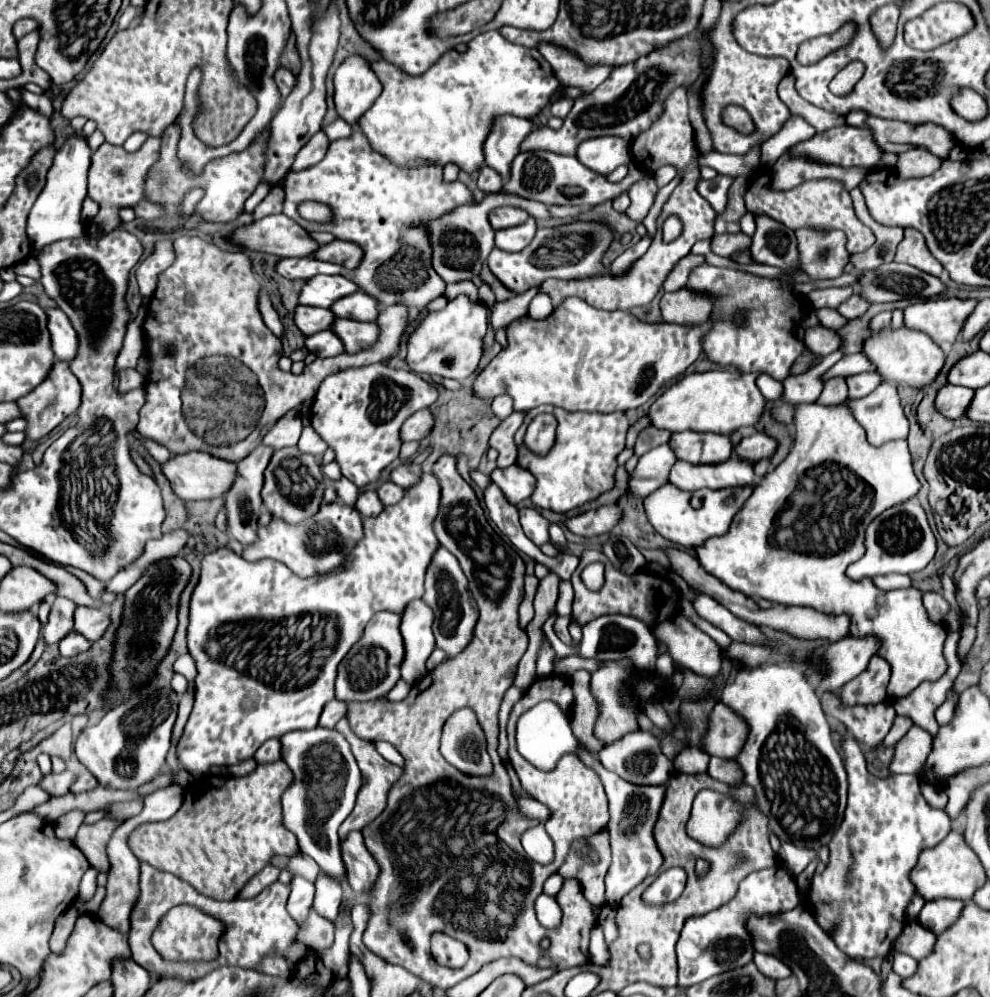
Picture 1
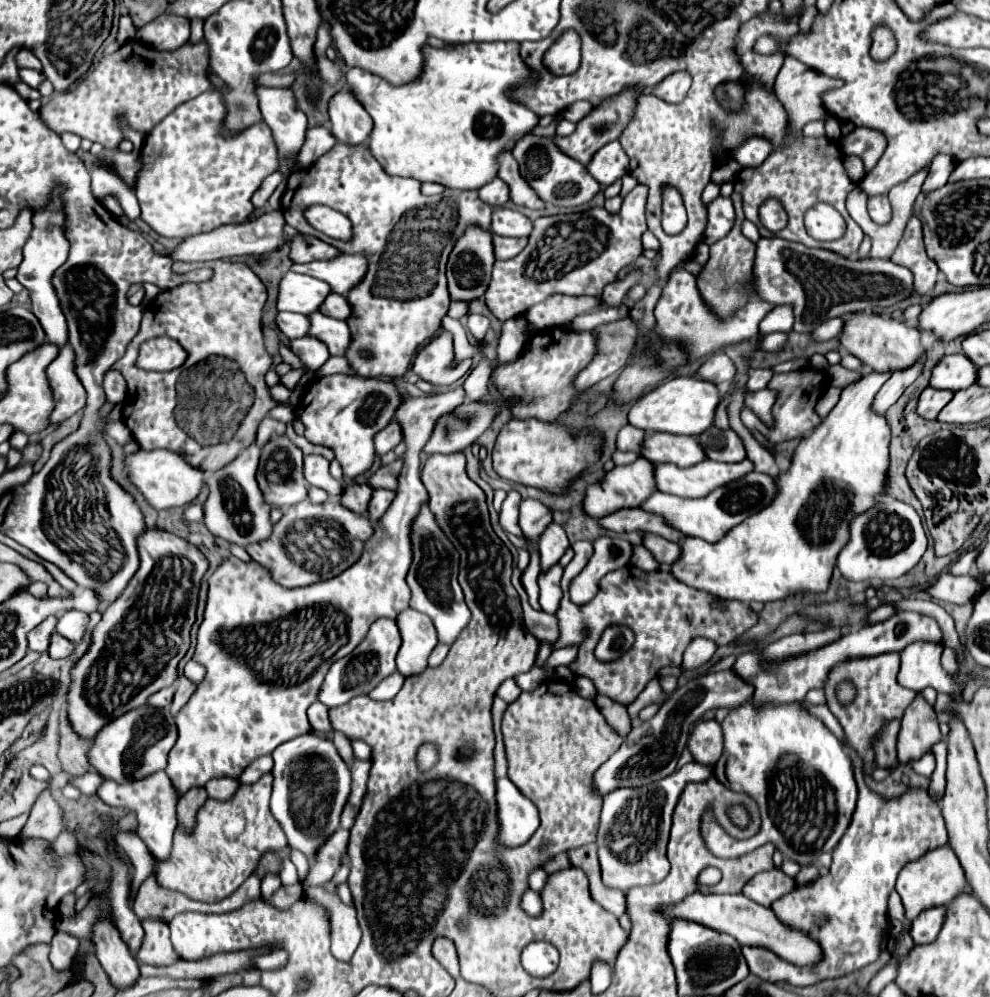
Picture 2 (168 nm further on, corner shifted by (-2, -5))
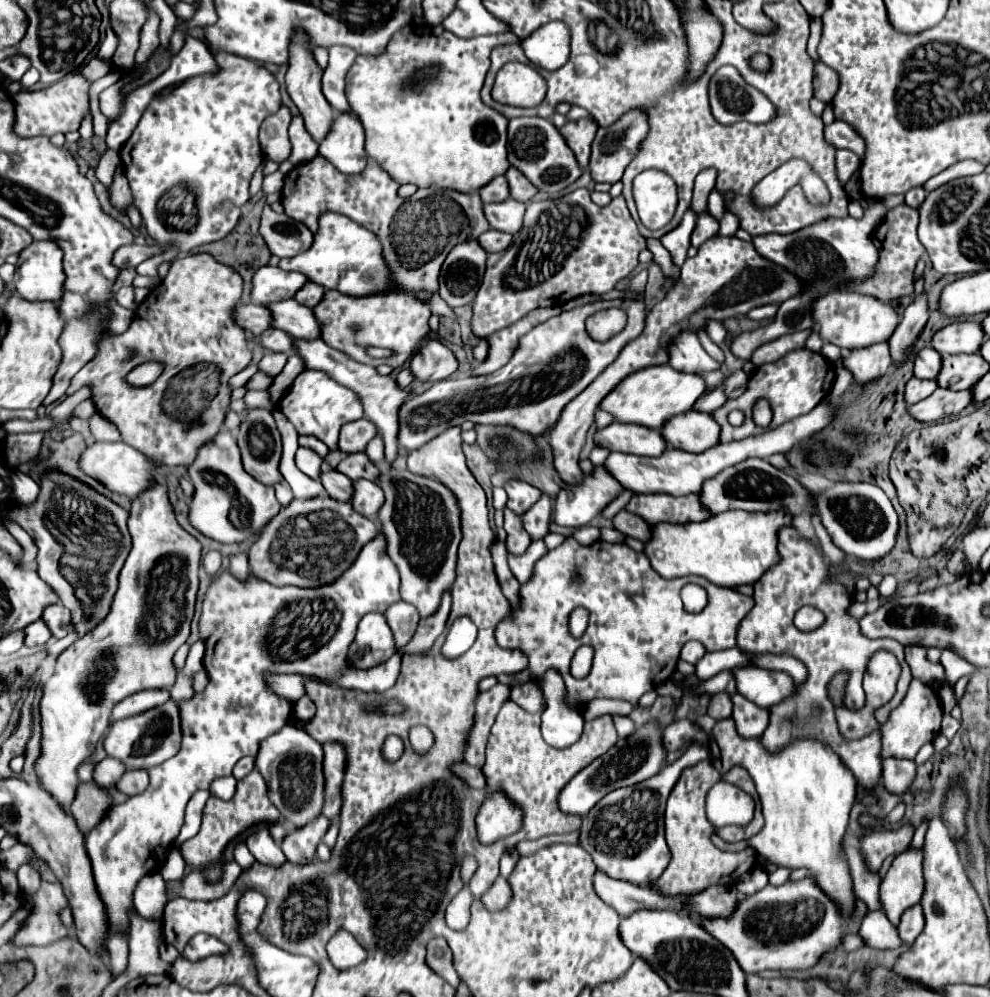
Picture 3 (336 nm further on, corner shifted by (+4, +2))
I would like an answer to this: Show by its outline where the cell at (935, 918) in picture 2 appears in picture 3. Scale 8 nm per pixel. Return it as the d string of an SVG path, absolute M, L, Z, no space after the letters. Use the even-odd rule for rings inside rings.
M914 905L904 911L902 921L898 925L898 937L904 941L904 945L912 945L914 939L922 933L924 929L924 913L922 905Z

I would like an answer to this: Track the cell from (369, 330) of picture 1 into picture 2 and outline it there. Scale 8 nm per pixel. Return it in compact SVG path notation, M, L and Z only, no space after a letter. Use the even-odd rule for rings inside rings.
M312 312L308 320L312 320L312 332L308 332L308 336L316 336L320 342L324 342L328 346L330 356L344 356L350 344L348 324L344 320L328 318L320 312Z

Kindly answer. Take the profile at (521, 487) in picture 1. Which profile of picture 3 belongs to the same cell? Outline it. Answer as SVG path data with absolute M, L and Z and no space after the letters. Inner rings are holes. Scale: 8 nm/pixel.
M504 509L504 529L508 533L508 541L506 541L506 547L512 555L522 555L526 553L528 545L532 543L530 535L526 533L524 525L522 525L522 519L512 513L510 509Z

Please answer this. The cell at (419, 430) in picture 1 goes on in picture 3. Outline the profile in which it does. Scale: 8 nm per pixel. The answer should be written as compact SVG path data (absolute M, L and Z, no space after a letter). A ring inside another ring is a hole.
M358 419L352 421L350 425L346 425L346 429L342 429L342 439L340 439L340 449L346 453L358 453L364 451L366 445L378 435L378 427L368 421L368 419Z

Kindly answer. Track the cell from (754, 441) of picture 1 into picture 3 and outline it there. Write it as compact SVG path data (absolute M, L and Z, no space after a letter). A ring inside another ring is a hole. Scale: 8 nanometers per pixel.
M692 409L682 417L672 417L666 423L666 431L662 431L662 435L676 449L704 453L706 449L712 449L720 443L720 425L710 413Z

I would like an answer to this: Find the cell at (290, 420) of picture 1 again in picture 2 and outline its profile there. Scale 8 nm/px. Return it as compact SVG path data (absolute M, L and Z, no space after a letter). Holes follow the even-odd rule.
M262 418L260 424L258 424L258 430L256 430L256 444L264 444L268 442L268 436L276 436L276 434L284 434L284 424L274 420L274 418Z

